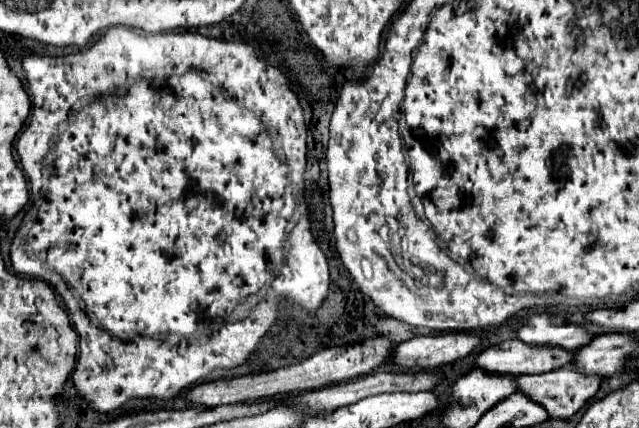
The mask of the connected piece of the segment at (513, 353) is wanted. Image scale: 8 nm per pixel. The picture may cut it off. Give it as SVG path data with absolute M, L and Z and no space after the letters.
M510 339L510 341L502 341L498 345L492 345L484 351L480 351L474 361L474 367L482 369L486 373L492 373L492 375L500 375L500 377L502 375L516 377L516 375L524 375L524 373L548 373L548 371L554 371L568 363L572 363L570 351L552 351L550 347L540 347L540 351L534 351L534 347L524 347L524 343L518 343L518 339Z

